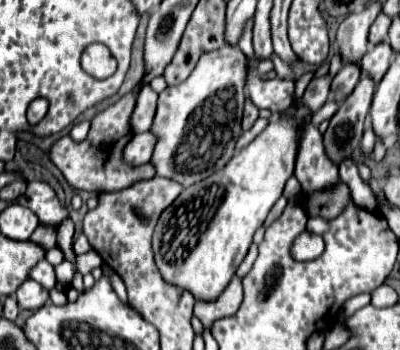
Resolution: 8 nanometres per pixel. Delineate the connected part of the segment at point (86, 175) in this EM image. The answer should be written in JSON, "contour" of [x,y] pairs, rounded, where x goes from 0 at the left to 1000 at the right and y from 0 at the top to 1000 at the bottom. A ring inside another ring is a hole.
{"contour":[[[335,246],[320,269],[310,269],[295,291],[270,303],[265,314],[245,320],[230,337],[225,377],[205,406],[185,406],[175,389],[155,389],[140,400],[125,423],[125,457],[135,474],[160,497],[165,520],[185,543],[215,543],[230,554],[265,554],[265,549],[295,549],[310,537],[335,531],[350,514],[375,514],[390,503],[390,480],[370,469],[335,474],[310,457],[310,423],[330,400],[330,320],[340,309],[350,251]]]}

